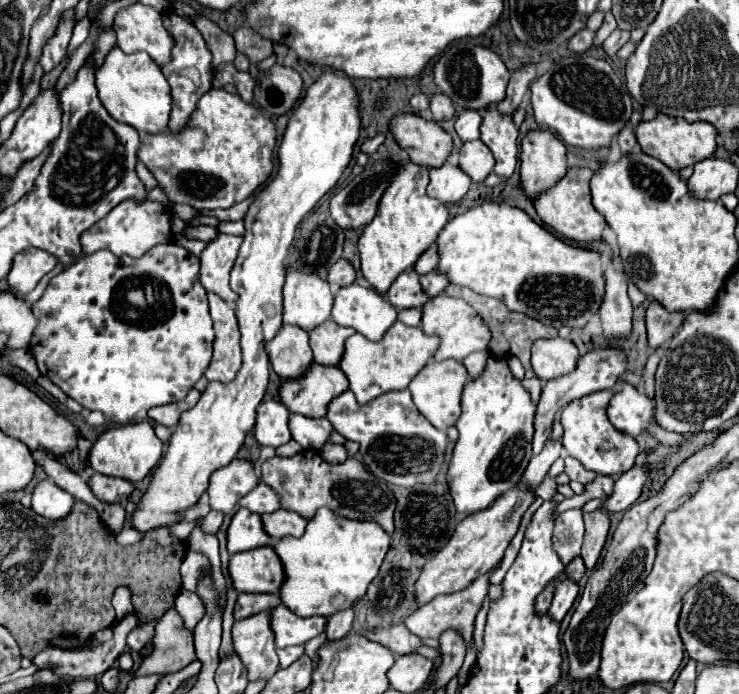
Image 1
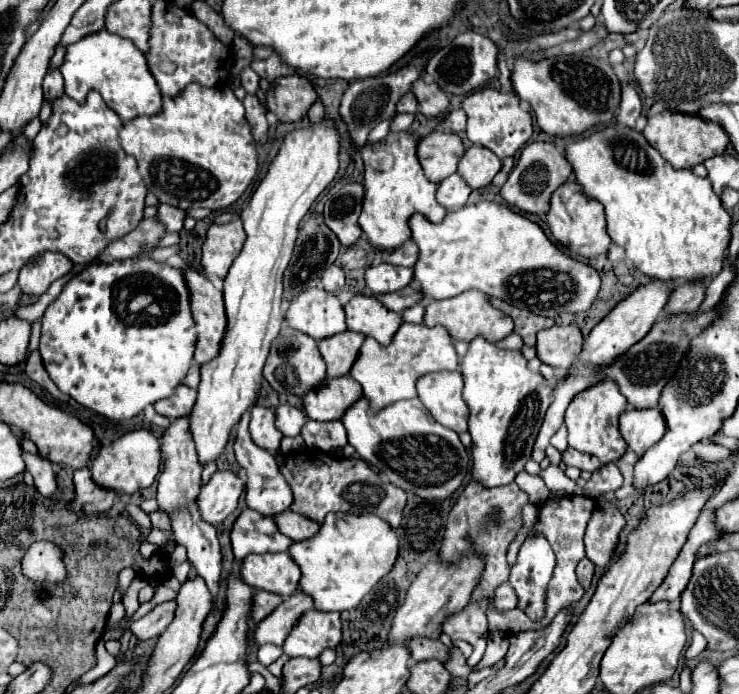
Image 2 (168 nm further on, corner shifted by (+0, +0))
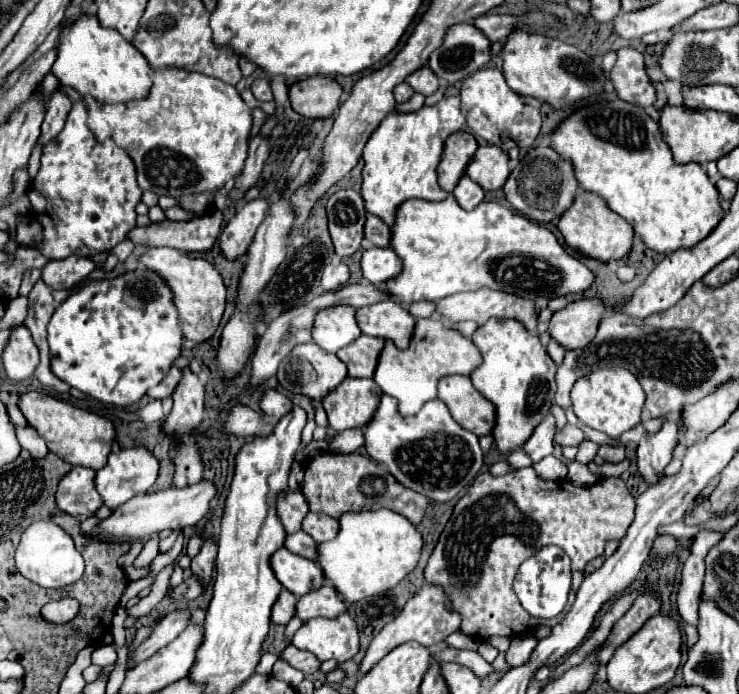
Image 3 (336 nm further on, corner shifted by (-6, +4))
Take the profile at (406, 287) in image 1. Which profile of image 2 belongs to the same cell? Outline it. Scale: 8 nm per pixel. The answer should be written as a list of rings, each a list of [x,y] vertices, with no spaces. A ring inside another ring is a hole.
[[[386,262],[366,270],[366,286],[374,294],[398,292],[398,290],[406,288],[412,278],[414,278],[414,270],[412,268],[398,268],[398,266],[386,264]]]

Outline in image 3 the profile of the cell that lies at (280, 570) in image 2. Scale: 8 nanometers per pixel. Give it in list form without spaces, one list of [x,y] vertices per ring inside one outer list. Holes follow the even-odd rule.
[[[280,548],[272,556],[272,570],[276,572],[280,584],[298,598],[324,584],[322,568],[316,562],[308,558],[300,558],[288,552],[286,548]]]

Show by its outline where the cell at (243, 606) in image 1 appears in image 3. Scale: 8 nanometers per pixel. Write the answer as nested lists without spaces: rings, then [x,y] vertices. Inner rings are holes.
[[[282,590],[274,608],[272,608],[272,622],[286,626],[296,614],[296,602],[298,602],[298,598],[292,592]]]

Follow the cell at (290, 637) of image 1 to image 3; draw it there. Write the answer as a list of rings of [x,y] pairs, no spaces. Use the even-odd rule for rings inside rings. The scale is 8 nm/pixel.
[[[348,614],[304,622],[294,634],[292,644],[296,648],[310,650],[322,662],[334,658],[338,664],[354,658],[360,648],[356,622]]]

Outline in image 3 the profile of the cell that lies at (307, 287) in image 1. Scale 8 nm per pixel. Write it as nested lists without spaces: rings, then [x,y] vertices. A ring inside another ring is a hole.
[[[334,306],[324,308],[318,312],[314,320],[314,342],[330,352],[336,354],[344,346],[352,344],[362,336],[362,330],[356,324],[352,306]]]

